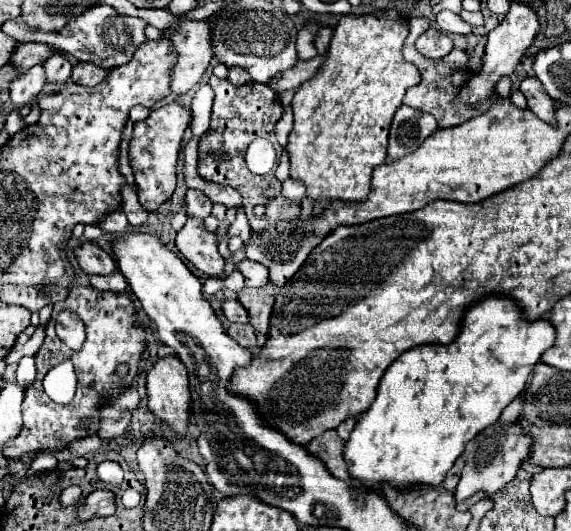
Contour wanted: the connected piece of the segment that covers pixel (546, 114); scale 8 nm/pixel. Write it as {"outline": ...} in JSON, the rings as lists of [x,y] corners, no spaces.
{"outline":[[[533,76],[523,78],[519,90],[523,92],[523,96],[527,98],[527,106],[545,122],[555,122],[553,118],[553,110],[555,110],[555,100],[545,92],[545,88],[541,86],[541,82]]]}

